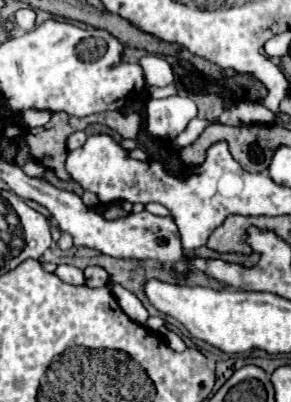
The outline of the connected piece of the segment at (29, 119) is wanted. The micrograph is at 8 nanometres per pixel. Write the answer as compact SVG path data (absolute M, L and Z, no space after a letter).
M29 109L22 112L22 123L29 129L45 125L52 117L48 110Z

